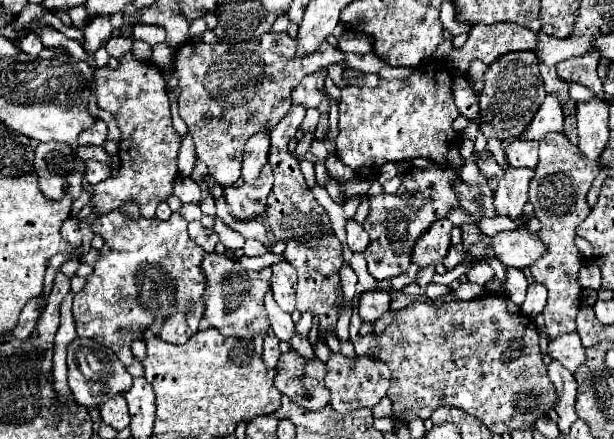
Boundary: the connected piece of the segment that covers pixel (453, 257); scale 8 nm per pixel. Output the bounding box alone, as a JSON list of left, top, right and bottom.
[442,225,464,269]

